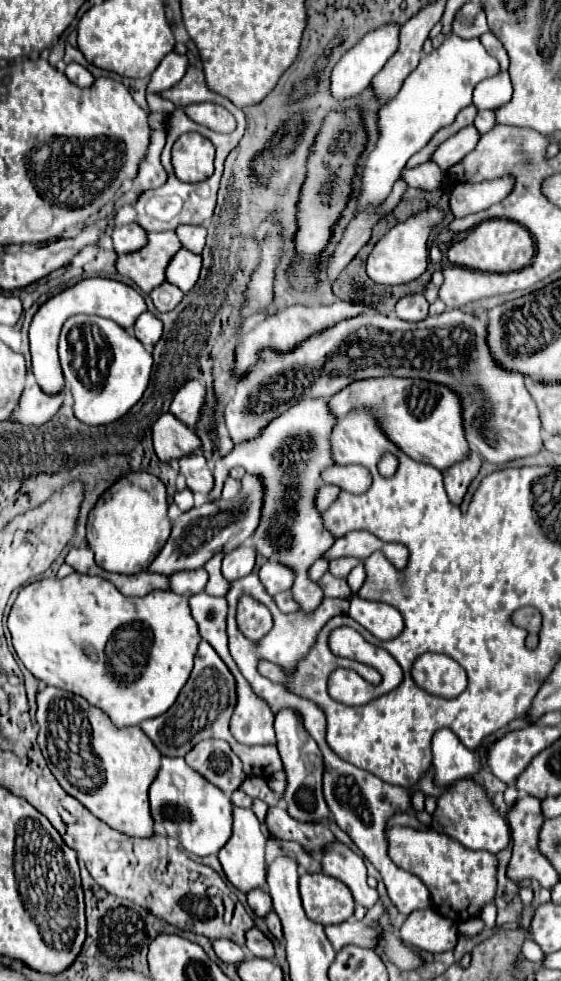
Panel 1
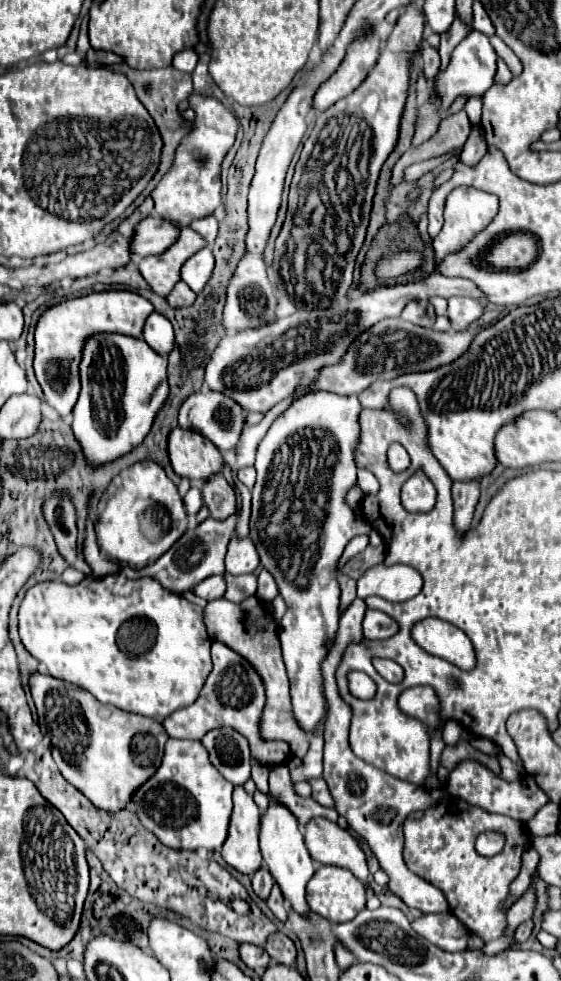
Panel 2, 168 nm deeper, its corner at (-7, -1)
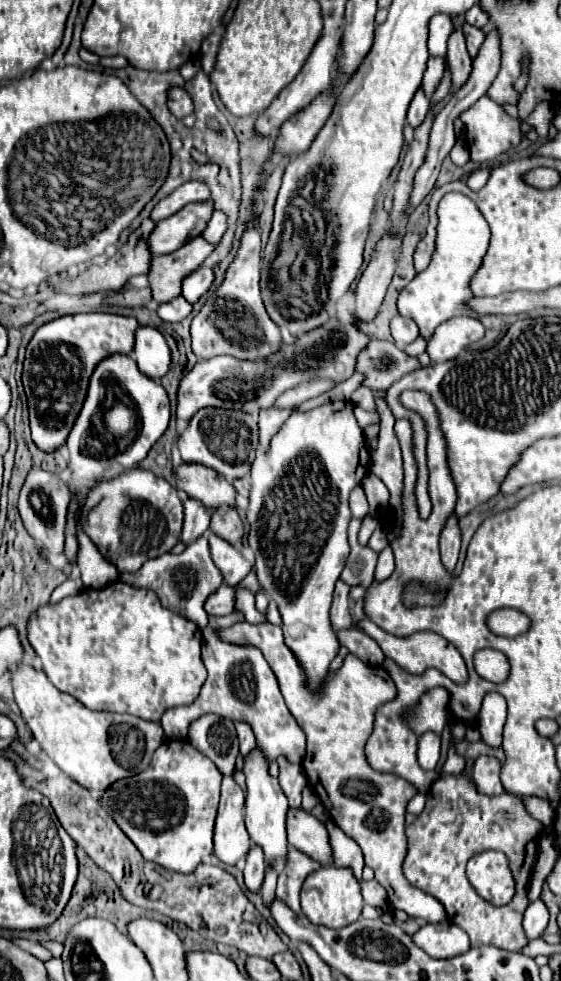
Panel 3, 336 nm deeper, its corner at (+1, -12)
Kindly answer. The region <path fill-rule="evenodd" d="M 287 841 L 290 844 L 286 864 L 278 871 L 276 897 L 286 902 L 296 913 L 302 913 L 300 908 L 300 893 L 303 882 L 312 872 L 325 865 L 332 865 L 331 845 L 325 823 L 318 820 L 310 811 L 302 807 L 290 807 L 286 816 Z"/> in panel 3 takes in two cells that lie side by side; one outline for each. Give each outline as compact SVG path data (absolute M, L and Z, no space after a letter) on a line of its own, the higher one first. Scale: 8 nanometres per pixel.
M290 807L286 816L287 841L322 866L332 865L331 845L325 823L302 807Z
M289 847L286 864L278 871L276 897L286 902L296 913L302 913L300 908L300 893L303 882L312 872L317 871L322 864L307 856L294 847Z

